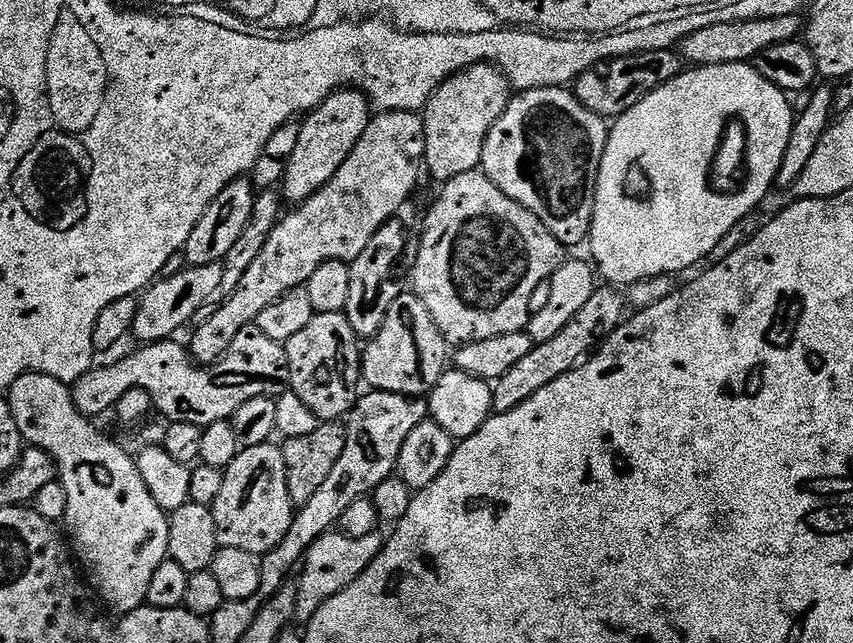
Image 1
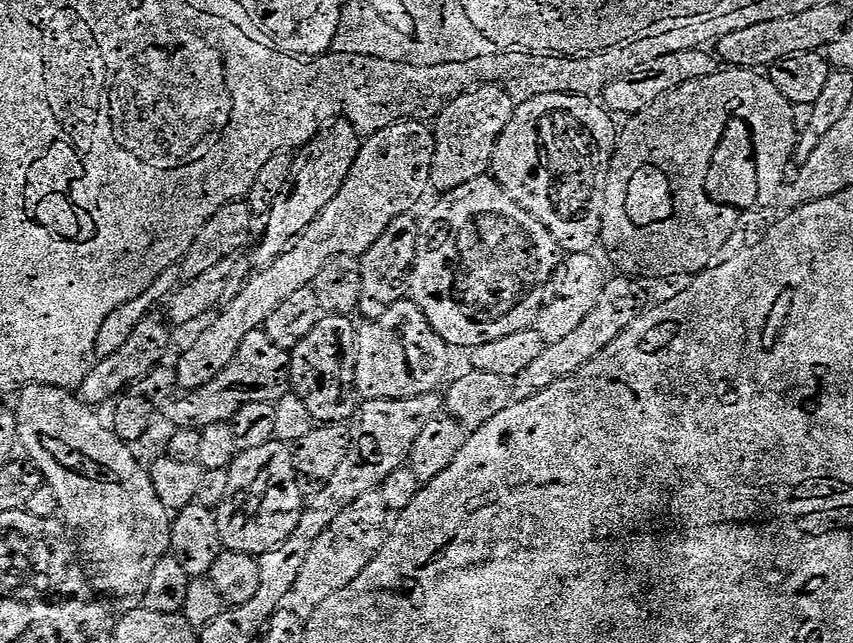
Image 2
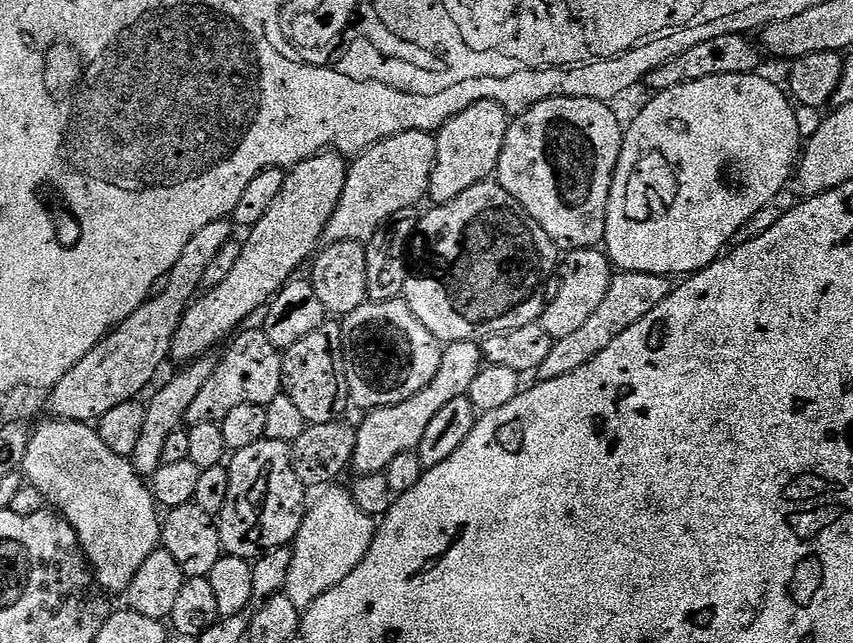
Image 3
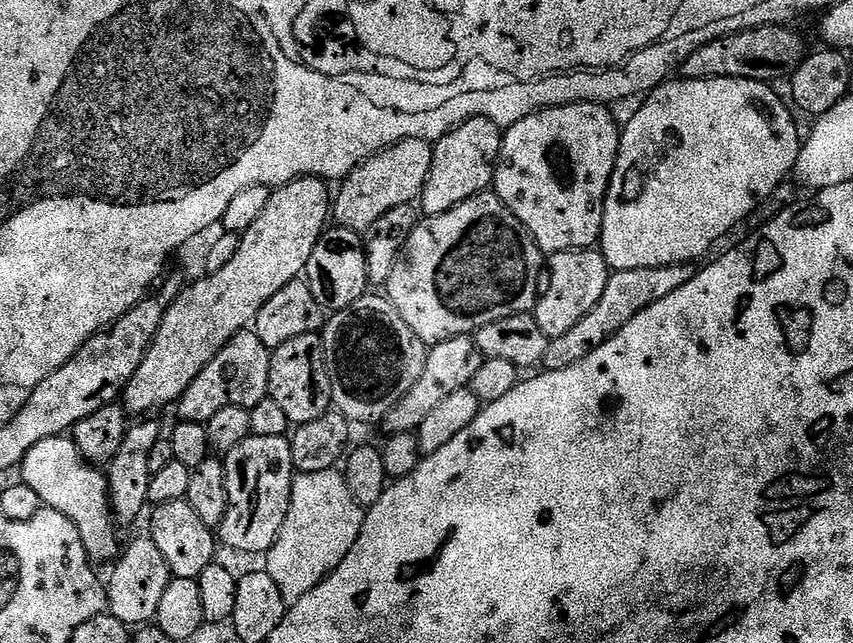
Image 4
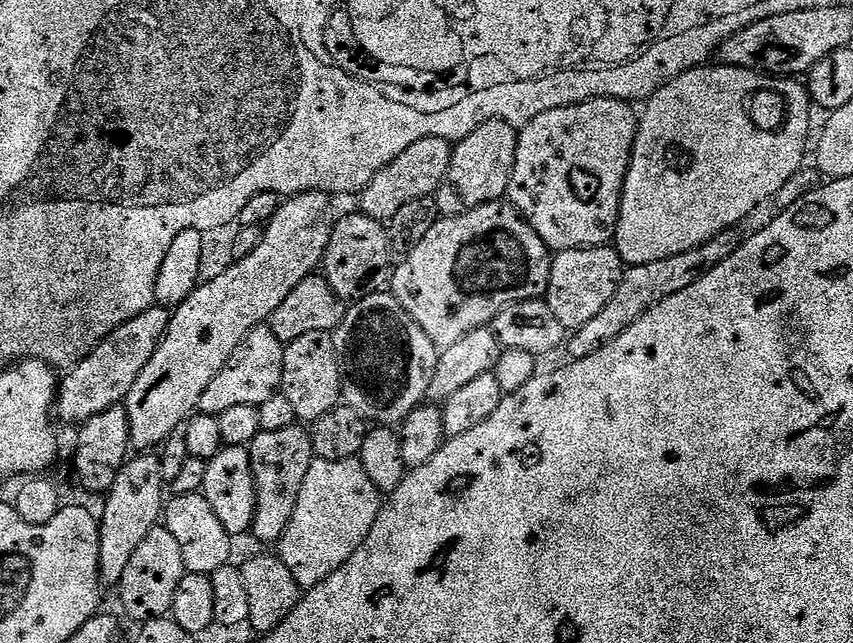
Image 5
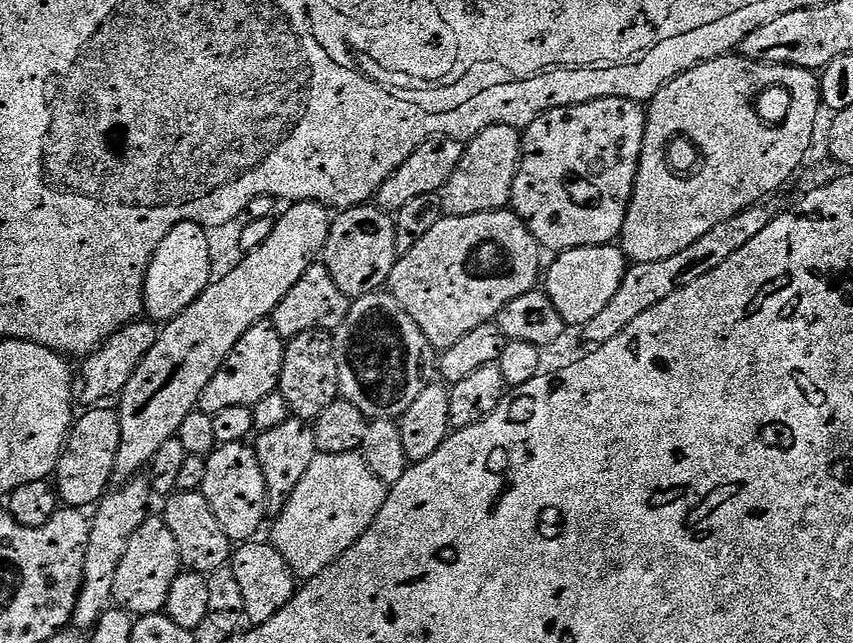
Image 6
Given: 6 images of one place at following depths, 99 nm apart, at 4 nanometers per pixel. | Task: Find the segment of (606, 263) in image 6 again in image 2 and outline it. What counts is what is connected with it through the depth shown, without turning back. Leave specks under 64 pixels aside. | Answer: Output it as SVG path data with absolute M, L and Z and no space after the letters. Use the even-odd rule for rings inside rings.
M570 252L557 264L556 273L552 275L552 283L546 289L544 306L540 309L534 325L545 344L553 344L567 338L598 303L604 289L606 273L594 257L592 252Z

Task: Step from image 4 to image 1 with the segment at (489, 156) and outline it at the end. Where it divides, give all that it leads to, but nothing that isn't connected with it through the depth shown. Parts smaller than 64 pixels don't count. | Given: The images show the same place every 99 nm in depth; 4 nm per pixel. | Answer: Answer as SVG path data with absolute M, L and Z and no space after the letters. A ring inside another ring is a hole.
M475 64L456 72L441 84L439 90L428 99L428 105L422 109L424 129L426 130L426 150L424 164L432 171L439 182L458 178L458 174L474 172L480 168L482 150L486 138L508 109L514 89L504 77L504 73L494 64Z

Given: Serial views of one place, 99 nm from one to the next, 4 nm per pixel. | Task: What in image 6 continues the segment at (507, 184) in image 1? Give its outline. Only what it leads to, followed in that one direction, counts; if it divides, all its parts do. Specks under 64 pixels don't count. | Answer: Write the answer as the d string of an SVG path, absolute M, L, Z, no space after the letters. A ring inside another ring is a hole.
M602 98L601 100L591 100L585 104L572 104L569 108L555 108L549 112L543 112L530 127L523 129L523 151L520 154L519 168L513 178L510 208L518 218L522 218L522 222L528 227L530 234L534 234L541 249L553 248L553 253L559 254L577 248L612 244L619 237L622 226L626 222L628 203L636 185L647 121L646 108L643 103L626 98Z

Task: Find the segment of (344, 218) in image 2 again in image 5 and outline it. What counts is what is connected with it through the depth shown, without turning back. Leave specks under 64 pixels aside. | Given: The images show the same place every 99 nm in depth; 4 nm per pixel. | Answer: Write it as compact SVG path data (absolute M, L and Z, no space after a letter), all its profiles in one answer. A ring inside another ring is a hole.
M445 137L422 138L414 142L406 150L402 150L384 168L373 174L372 180L359 189L359 211L365 216L383 221L397 212L406 202L423 200L431 197L442 184L451 162L453 145Z

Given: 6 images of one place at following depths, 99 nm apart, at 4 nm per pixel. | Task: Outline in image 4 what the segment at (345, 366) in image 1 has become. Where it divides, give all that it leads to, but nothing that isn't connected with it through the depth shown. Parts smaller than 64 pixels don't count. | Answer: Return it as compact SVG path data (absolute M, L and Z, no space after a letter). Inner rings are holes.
M311 332L302 338L294 338L272 354L270 370L271 399L276 400L293 425L309 424L328 415L334 404L334 376L328 373L330 348L324 345L320 332Z

